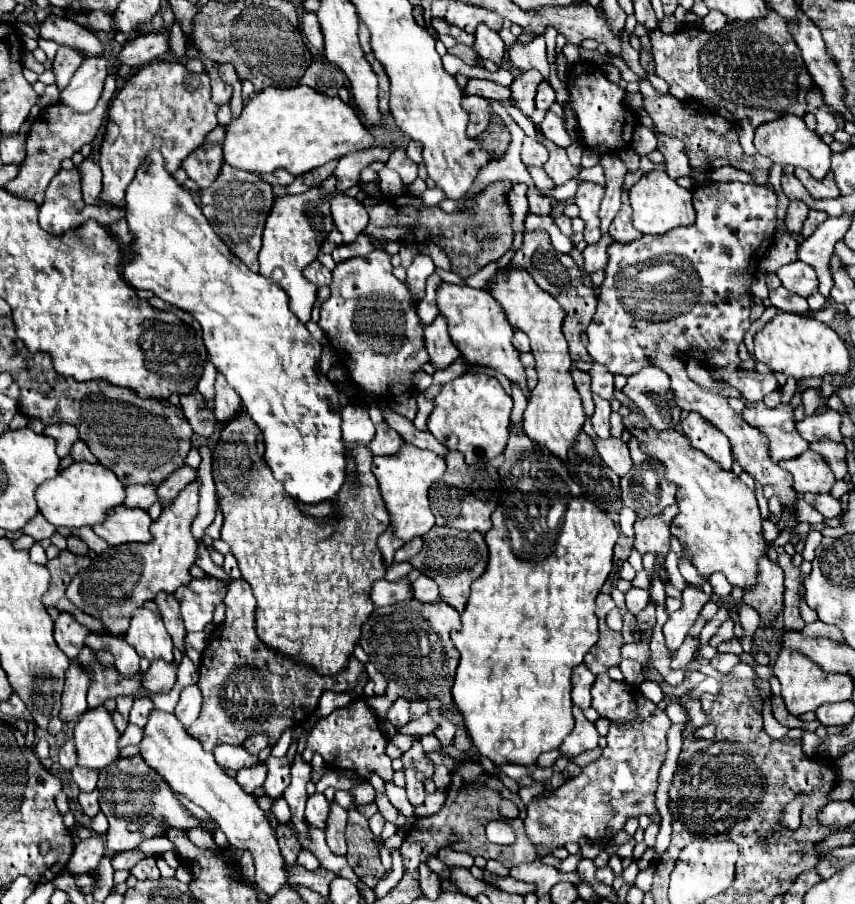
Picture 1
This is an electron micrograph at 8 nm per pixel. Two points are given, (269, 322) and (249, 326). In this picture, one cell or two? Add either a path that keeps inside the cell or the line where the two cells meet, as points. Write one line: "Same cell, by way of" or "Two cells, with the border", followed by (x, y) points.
Same cell, by way of (259, 325)

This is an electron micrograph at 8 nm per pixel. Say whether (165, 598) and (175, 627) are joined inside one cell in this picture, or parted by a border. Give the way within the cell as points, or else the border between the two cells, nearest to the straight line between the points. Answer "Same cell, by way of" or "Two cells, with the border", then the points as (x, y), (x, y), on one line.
Same cell, by way of (170, 613)

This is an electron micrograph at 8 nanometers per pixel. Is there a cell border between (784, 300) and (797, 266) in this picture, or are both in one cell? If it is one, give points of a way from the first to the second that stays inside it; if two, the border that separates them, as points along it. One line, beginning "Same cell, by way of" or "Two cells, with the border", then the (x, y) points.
Two cells, with the border (782, 286), (784, 286), (788, 291), (790, 291), (790, 293), (795, 293), (796, 295), (800, 295), (800, 297), (806, 298)

